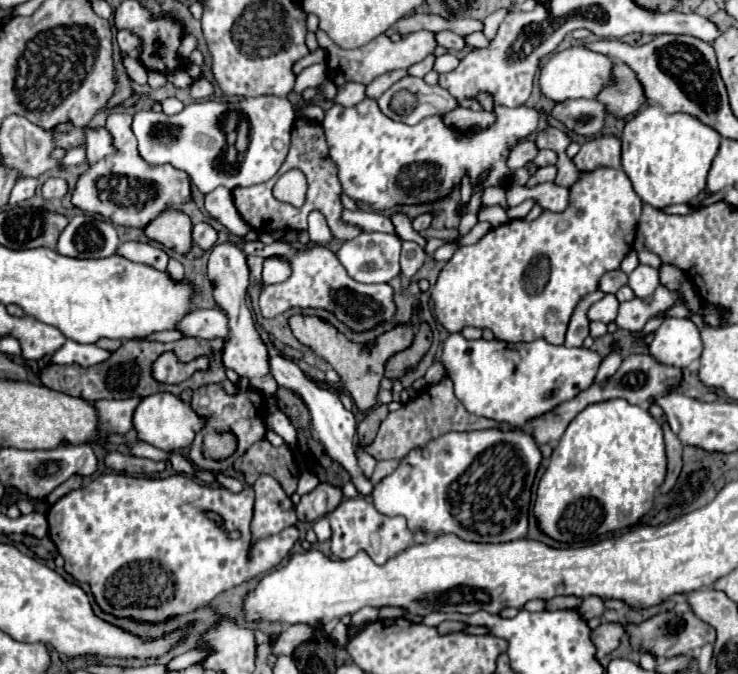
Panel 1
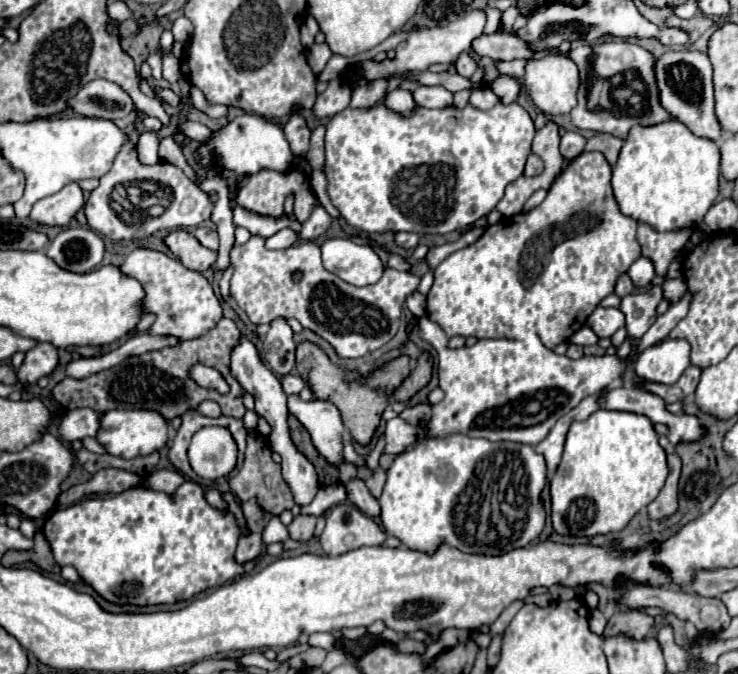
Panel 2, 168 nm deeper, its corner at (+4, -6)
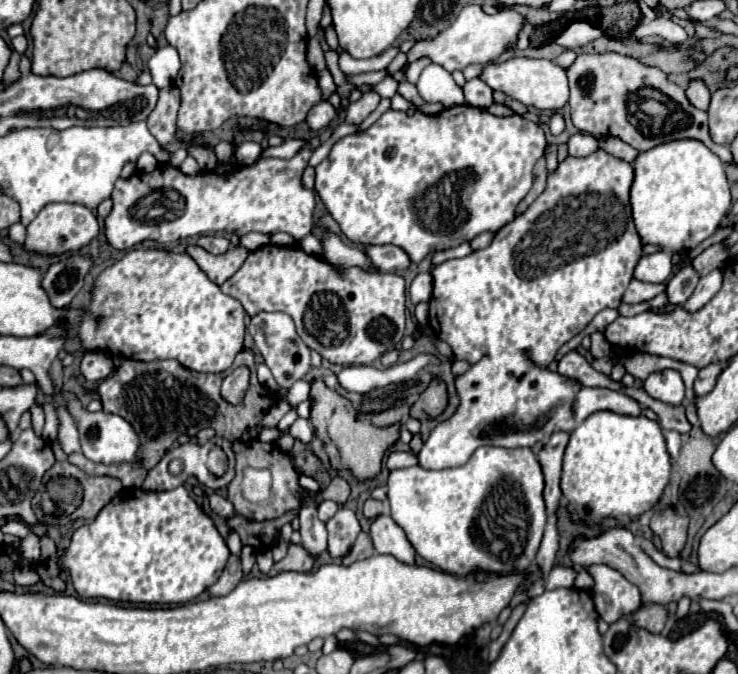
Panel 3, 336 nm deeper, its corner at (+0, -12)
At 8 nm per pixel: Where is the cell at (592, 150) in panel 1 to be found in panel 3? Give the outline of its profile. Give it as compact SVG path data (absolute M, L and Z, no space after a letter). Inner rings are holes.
M612 136L600 138L600 148L602 148L604 152L608 152L610 156L620 158L620 160L624 160L624 162L632 162L632 160L638 156L638 152L636 152L632 146L628 146L626 142L622 142L622 140L618 140L618 138L612 138Z

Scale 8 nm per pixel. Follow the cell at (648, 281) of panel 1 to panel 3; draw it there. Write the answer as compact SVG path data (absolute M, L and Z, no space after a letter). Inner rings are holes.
M656 252L652 256L640 258L634 278L640 282L650 282L650 284L662 284L670 278L672 274L672 252Z

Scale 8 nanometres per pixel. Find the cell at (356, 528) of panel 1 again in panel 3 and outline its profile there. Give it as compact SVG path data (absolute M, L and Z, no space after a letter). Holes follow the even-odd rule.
M340 508L332 520L326 522L328 528L328 554L330 558L342 558L354 546L360 534L360 522L350 508Z

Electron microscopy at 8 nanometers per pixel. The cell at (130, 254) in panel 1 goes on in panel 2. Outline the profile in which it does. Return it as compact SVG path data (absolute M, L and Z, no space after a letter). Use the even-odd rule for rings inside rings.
M136 248L120 264L124 276L136 278L144 288L144 298L140 300L142 314L154 314L156 320L150 326L154 336L174 336L180 342L202 338L208 334L222 318L222 302L214 294L212 284L196 270L182 266L178 258L170 258L164 252Z

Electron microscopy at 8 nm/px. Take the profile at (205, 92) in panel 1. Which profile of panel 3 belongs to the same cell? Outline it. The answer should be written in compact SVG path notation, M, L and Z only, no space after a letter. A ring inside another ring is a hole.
M176 86L160 88L160 96L152 116L148 116L148 130L160 144L168 144L176 138L176 116L180 108L180 90Z

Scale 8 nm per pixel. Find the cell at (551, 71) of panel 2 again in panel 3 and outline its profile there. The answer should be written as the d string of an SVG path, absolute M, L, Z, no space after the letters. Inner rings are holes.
M510 58L504 64L490 64L480 78L492 88L502 90L522 102L524 106L534 106L538 110L560 110L568 104L568 76L566 70L552 60L532 60L532 58Z

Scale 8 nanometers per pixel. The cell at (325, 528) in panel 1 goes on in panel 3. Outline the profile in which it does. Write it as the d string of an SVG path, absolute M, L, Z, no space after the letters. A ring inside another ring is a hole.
M324 500L324 502L320 504L320 508L318 508L318 518L320 518L322 522L328 522L336 512L338 512L338 504L336 504L334 500Z

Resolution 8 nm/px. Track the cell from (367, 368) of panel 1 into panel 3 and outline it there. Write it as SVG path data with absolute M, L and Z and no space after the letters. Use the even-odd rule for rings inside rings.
M312 380L310 388L310 400L312 400L312 412L310 412L310 422L316 430L316 436L324 440L326 452L330 456L332 468L342 470L350 468L352 474L358 480L368 480L374 478L380 472L382 458L386 450L396 442L398 438L398 428L400 424L392 424L386 428L374 426L368 420L360 420L352 410L348 410L342 404L342 396L338 396L336 390L330 390L322 380Z

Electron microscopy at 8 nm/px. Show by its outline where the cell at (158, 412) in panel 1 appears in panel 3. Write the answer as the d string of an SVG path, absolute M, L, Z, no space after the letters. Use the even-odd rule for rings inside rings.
M66 394L66 400L68 400L68 410L76 420L82 452L86 454L86 458L102 464L122 464L136 460L136 452L140 452L140 440L136 440L136 430L132 428L132 424L128 424L124 418L116 414L108 414L102 410L92 414L86 408L82 408L78 398L72 394Z

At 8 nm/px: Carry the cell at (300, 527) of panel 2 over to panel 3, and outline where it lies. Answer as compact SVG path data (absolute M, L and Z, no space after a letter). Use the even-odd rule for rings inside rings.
M290 544L288 554L284 560L276 562L274 568L268 572L270 576L286 572L286 570L296 570L296 572L310 572L316 564L316 556L312 556L302 544Z

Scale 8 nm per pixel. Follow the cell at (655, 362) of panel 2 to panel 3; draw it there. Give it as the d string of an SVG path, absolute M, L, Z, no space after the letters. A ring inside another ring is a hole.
M672 368L652 372L644 380L644 390L652 398L662 400L666 404L682 404L682 400L684 400L684 380L682 380L680 372L672 370Z

